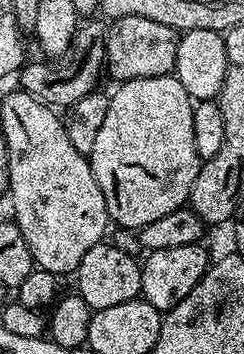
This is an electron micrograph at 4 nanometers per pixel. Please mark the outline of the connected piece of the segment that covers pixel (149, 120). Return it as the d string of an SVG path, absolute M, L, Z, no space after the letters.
M176 75L127 80L118 88L121 89L119 89L117 93L112 93L112 95L109 96L107 114L103 118L103 127L99 130L99 135L95 137L95 146L89 155L89 165L95 174L95 182L99 182L99 190L103 190L103 202L109 211L110 221L112 221L114 225L123 228L140 230L147 226L148 223L158 221L159 218L166 217L167 214L171 214L172 211L186 207L189 195L191 194L191 186L195 182L197 172L203 163L201 157L197 155L197 151L195 150L195 130L191 126L194 101L190 100L187 90L183 90L183 86L177 81Z

